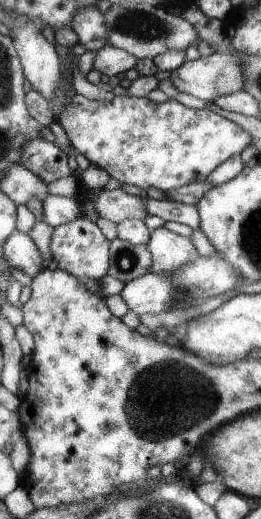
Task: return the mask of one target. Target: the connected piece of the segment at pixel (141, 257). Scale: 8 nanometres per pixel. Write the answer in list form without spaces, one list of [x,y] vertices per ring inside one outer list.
[[[118,237],[111,241],[109,274],[122,283],[153,271],[153,255],[147,245],[134,245]]]

